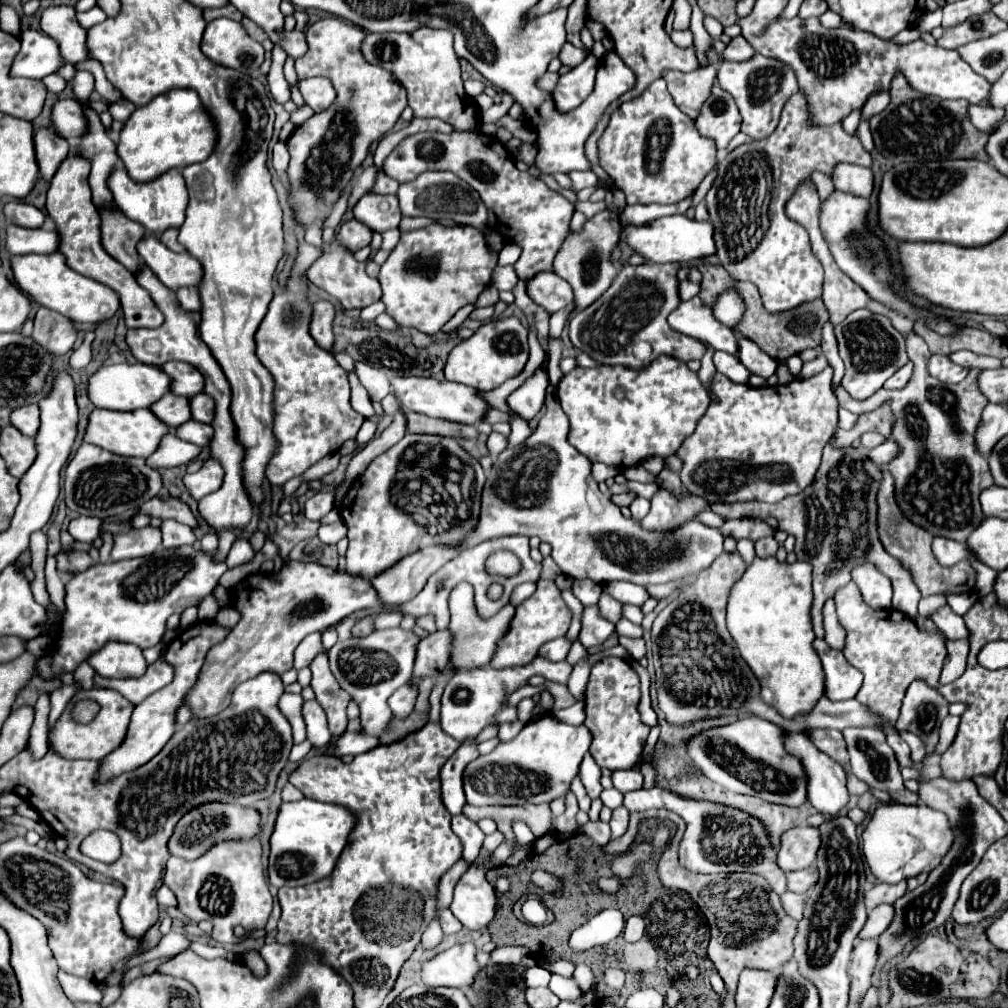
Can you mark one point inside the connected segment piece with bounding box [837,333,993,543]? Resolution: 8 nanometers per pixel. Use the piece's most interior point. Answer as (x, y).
(938, 477)

